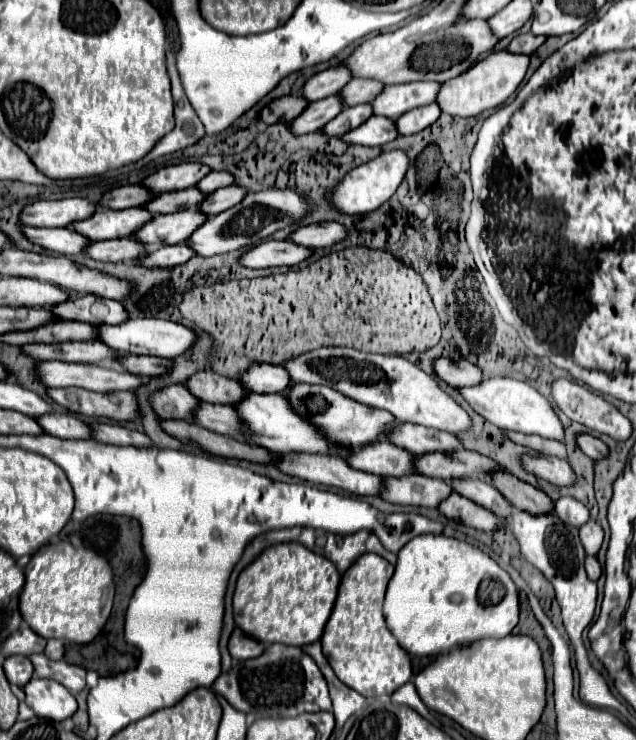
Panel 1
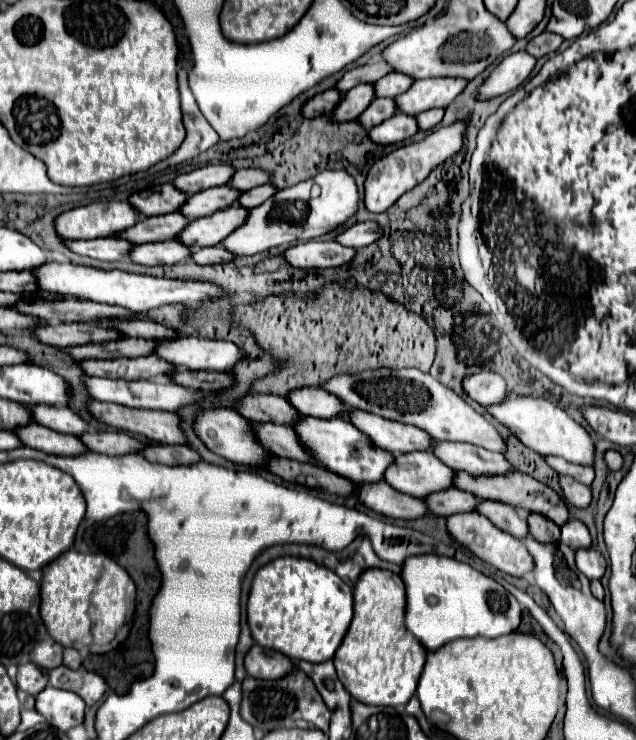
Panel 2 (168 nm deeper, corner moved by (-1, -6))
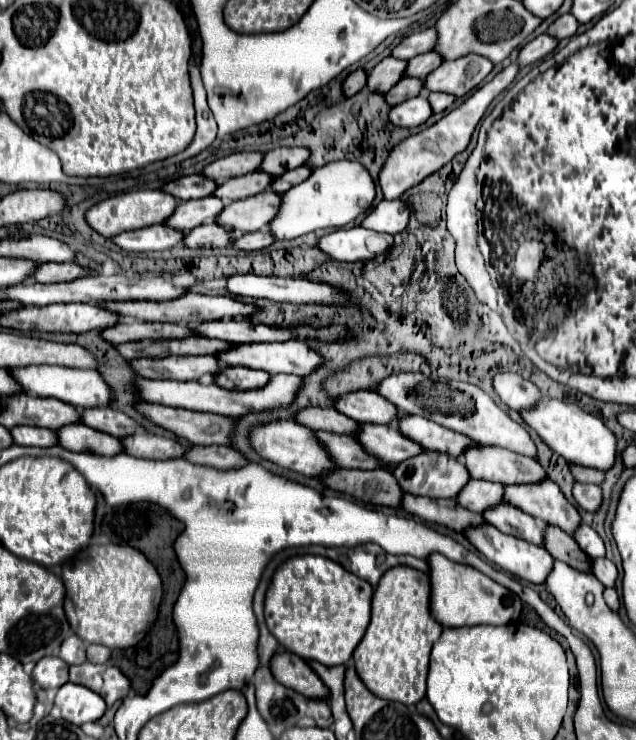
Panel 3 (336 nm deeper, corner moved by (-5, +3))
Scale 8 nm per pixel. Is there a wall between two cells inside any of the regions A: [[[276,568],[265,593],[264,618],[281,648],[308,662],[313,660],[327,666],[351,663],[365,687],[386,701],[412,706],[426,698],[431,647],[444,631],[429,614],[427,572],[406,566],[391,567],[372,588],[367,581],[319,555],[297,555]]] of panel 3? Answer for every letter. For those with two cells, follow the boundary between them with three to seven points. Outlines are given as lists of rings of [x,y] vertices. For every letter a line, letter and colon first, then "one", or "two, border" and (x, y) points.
A: two, border (374, 588), (370, 601), (369, 622), (357, 645), (352, 650), (351, 662)

